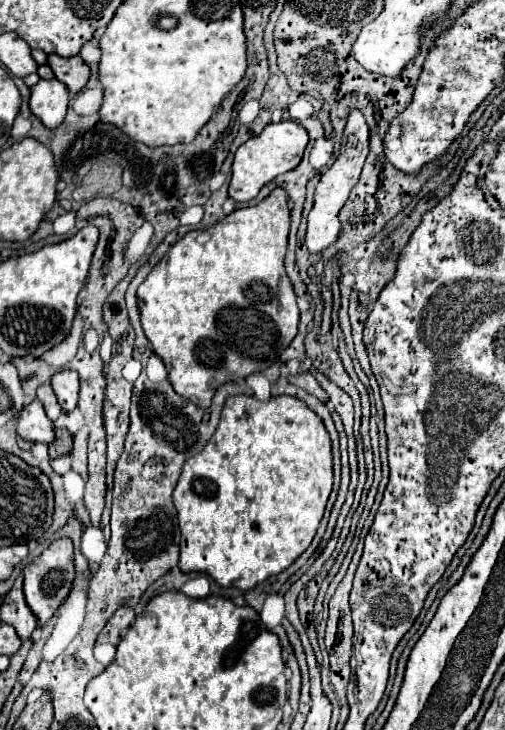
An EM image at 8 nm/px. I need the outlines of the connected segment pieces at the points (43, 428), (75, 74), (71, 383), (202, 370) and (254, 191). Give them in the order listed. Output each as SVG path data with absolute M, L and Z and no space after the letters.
M33 400L31 404L27 404L23 408L23 412L19 414L17 434L29 442L45 442L45 444L53 442L53 438L55 438L53 422L47 418L43 404L39 400Z
M49 54L49 66L57 80L61 80L71 94L77 94L89 80L89 66L81 60L81 56L61 58L57 54Z
M61 370L51 376L51 386L65 412L77 408L79 400L79 374L75 370Z
M275 188L259 204L233 210L209 230L187 232L137 288L147 340L165 362L175 392L199 408L209 408L221 384L263 372L295 338L297 296L283 268L287 234L287 194Z
M281 120L277 124L267 124L259 136L253 136L251 140L247 140L245 144L237 148L233 166L231 166L233 174L231 174L231 184L229 184L229 196L235 202L253 200L259 194L259 190L267 182L271 182L275 176L285 174L299 166L307 142L309 142L307 130L293 120Z

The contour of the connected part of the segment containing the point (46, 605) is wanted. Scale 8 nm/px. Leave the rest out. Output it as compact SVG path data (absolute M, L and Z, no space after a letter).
M69 538L55 540L41 556L37 556L35 560L31 560L29 564L23 566L23 578L25 578L25 584L23 584L25 600L27 600L31 612L37 618L37 626L43 628L47 624L47 620L55 614L55 610L59 608L59 604L71 592L71 584L73 584L73 578L75 578L73 542Z

